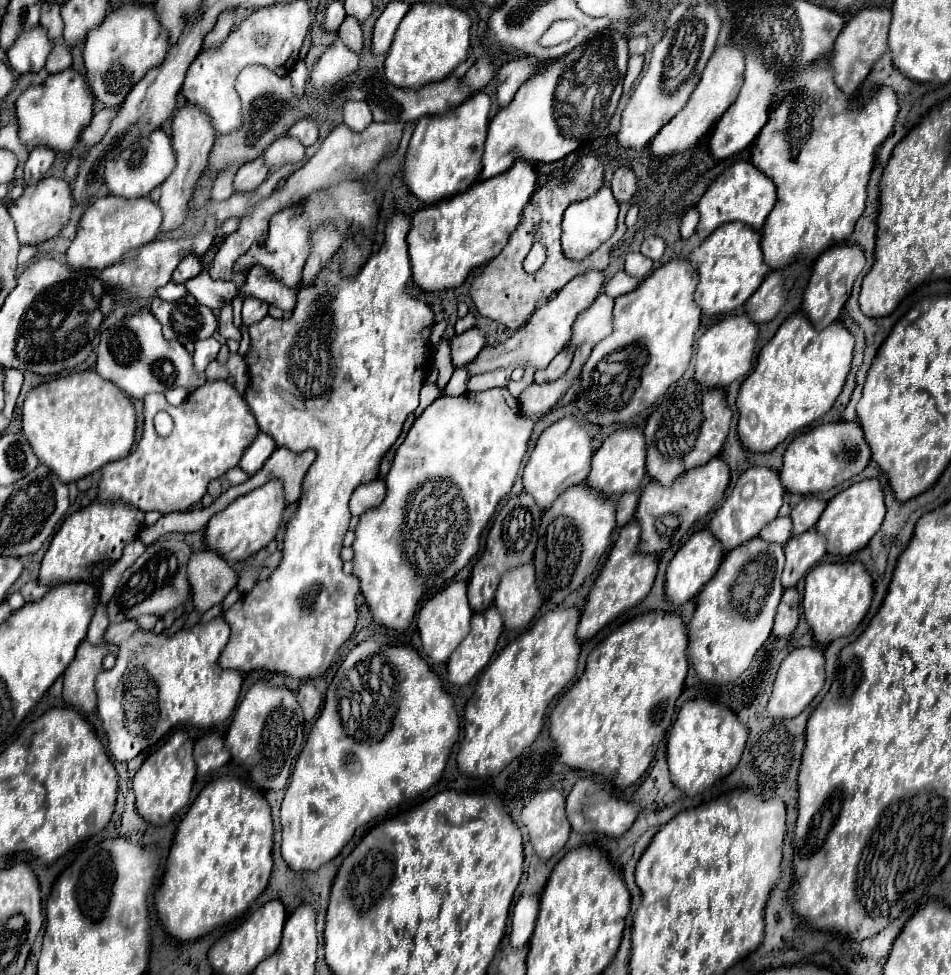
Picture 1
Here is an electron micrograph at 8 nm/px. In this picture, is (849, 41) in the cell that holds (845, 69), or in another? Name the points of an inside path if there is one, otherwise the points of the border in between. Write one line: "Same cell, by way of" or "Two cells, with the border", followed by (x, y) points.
Same cell, by way of (845, 55)

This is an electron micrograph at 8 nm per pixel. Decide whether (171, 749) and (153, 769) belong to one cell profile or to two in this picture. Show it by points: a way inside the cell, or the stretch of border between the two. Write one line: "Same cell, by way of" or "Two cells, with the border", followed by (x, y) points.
Same cell, by way of (160, 757)

